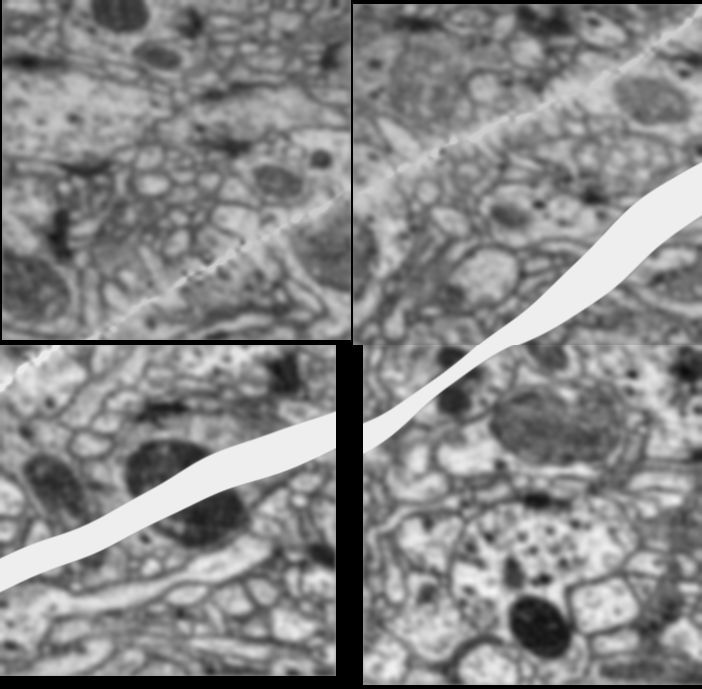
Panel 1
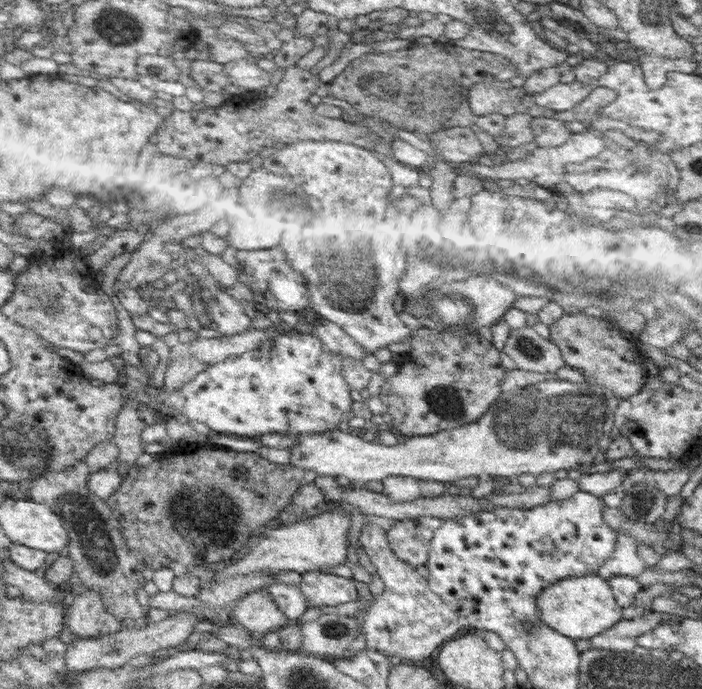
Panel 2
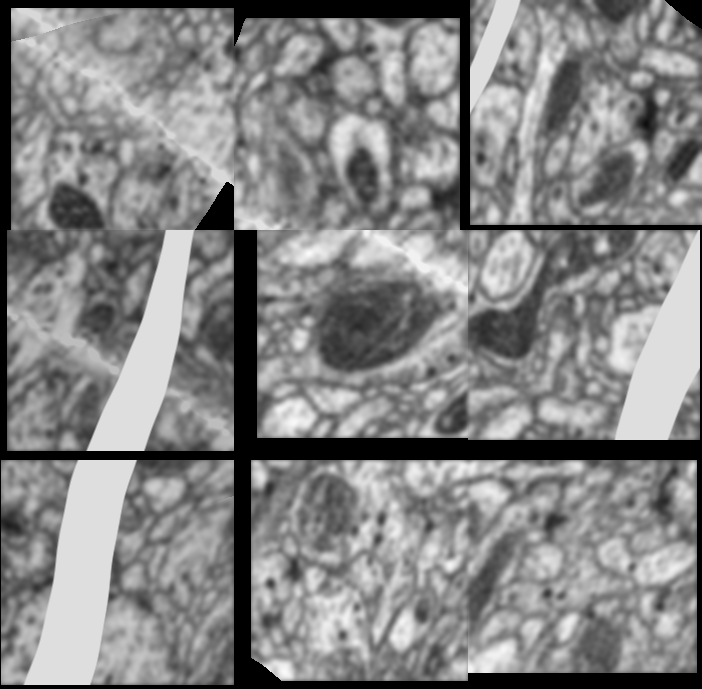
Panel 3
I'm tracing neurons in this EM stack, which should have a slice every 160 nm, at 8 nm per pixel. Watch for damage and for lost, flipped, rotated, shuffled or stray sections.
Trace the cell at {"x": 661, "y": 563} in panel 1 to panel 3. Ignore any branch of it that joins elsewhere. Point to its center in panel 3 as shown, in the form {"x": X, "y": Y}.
{"x": 506, "y": 330}

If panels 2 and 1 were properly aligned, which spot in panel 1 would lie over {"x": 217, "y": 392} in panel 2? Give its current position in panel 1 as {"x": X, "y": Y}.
{"x": 186, "y": 354}

